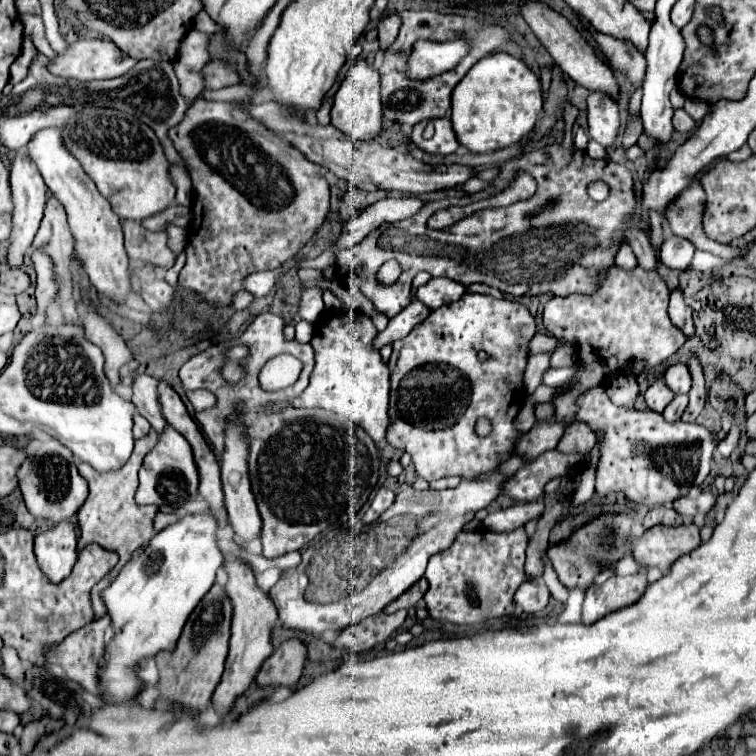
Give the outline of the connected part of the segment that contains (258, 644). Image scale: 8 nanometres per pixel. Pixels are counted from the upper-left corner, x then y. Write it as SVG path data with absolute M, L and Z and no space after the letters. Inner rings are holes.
M224 560L224 570L228 574L226 592L234 604L234 616L232 616L232 636L230 636L230 654L226 658L226 670L212 696L218 714L226 714L232 708L234 700L248 690L250 682L254 682L254 676L260 670L262 662L274 652L272 626L278 618L274 602L270 602L270 596L256 584L256 576L246 562Z

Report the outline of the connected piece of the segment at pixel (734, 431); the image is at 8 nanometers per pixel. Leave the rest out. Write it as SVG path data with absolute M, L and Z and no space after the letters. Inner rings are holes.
M734 424L734 426L730 428L728 436L718 444L720 454L722 454L722 456L726 456L726 458L730 458L730 456L732 456L732 452L738 448L738 440L740 440L740 436L738 436L738 426Z

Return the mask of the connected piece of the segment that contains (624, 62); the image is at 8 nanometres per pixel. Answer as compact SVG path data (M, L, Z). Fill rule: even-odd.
M582 20L582 24L588 28L588 32L594 36L594 40L598 42L602 54L606 56L606 60L610 62L610 66L614 70L624 72L630 82L640 88L642 80L646 76L646 60L642 54L638 54L638 50L634 50L634 46L630 46L630 42L618 42L618 38L608 38L608 34L598 34L598 30L594 30L590 26L590 22Z

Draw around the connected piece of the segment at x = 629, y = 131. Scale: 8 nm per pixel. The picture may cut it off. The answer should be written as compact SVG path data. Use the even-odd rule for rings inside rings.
M630 116L630 118L628 118L628 124L626 124L626 128L624 128L624 148L636 144L638 138L642 136L642 132L644 132L642 118L640 118L640 116Z

